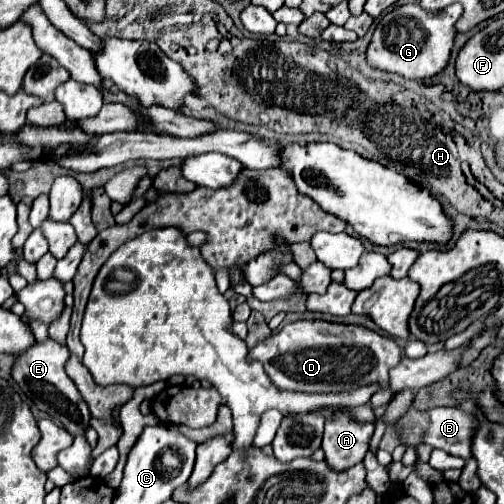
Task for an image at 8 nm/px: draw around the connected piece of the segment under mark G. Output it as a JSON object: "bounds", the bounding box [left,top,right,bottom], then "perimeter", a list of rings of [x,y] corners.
{"bounds":[367,5,461,79],"perimeter":[[[401,5],[391,9],[377,25],[373,41],[367,49],[367,61],[383,71],[403,75],[407,79],[435,77],[445,69],[455,43],[455,21],[461,17],[461,5],[449,5],[443,11],[425,11],[419,5]]]}

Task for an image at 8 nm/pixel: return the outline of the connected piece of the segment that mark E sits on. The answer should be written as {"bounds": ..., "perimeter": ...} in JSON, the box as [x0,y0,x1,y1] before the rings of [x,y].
{"bounds":[11,339,91,435],"perimeter":[[[45,339],[33,343],[29,349],[25,349],[11,367],[13,381],[21,387],[21,391],[33,399],[33,403],[45,411],[51,419],[55,419],[59,425],[63,425],[71,435],[83,435],[89,427],[91,413],[87,409],[87,403],[83,401],[81,393],[75,389],[75,383],[67,377],[63,365],[67,363],[69,349],[65,345],[59,345],[57,341]]]}

